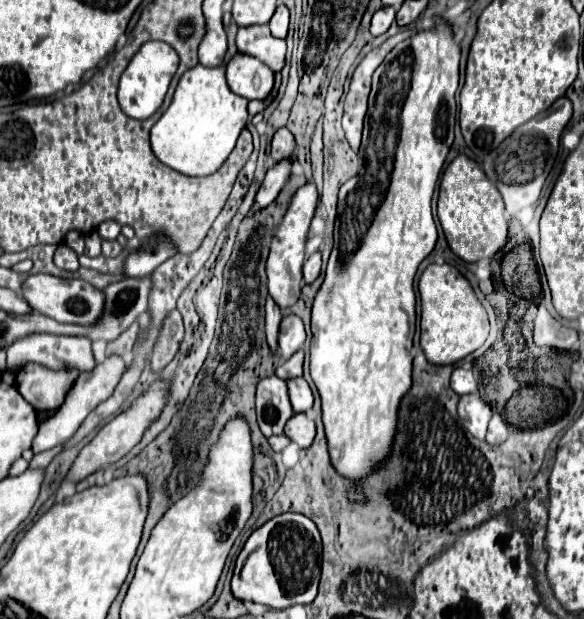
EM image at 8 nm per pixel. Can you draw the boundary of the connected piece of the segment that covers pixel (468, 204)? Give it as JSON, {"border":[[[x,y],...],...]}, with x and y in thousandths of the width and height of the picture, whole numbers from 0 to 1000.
{"border":[[[784,250],[760,276],[750,318],[750,354],[757,360],[771,402],[795,422],[812,425],[829,415],[846,415],[870,389],[870,360],[863,354],[863,325],[853,305],[836,292],[815,260]]]}

